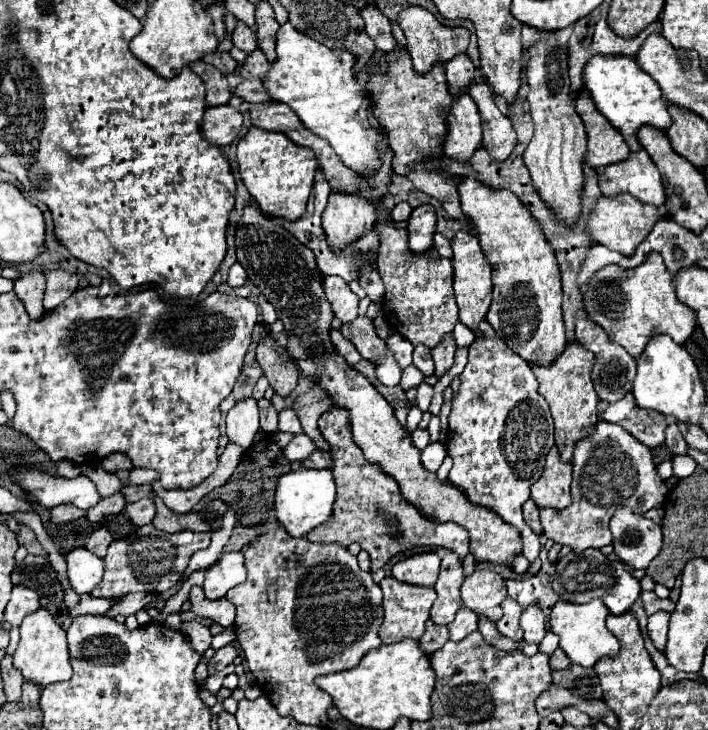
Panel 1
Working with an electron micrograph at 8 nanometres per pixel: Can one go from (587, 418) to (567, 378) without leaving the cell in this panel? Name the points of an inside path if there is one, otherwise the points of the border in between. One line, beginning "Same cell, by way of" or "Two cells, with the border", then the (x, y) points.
Same cell, by way of (578, 413), (577, 390)

